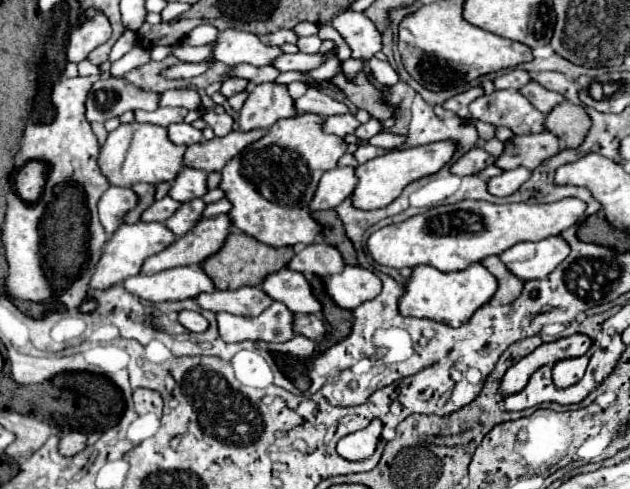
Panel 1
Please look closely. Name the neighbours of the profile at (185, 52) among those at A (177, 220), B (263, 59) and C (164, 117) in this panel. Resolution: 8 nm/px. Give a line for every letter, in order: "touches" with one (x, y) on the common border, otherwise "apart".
A: apart
B: touches (212, 50)
C: apart

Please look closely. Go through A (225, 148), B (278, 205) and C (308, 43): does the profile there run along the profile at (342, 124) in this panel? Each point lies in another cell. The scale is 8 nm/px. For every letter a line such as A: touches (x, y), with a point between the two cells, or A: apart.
A: apart
B: touches (329, 133)
C: apart

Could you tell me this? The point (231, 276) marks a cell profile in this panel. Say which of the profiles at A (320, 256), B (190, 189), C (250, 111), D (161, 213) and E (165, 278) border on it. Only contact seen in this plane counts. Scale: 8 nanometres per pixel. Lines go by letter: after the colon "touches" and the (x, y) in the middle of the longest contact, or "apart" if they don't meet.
A: touches (292, 257)
B: apart
C: apart
D: apart
E: touches (209, 277)

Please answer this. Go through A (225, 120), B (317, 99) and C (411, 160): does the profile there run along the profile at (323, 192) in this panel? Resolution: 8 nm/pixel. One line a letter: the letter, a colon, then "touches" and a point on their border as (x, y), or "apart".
A: apart
B: apart
C: touches (355, 184)

